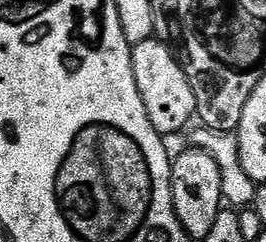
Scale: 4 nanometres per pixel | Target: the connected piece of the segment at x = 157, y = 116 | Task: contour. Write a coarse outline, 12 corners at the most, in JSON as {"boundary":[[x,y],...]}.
{"boundary":[[132,47],[134,80],[161,136],[196,118],[190,80],[173,47]]}

